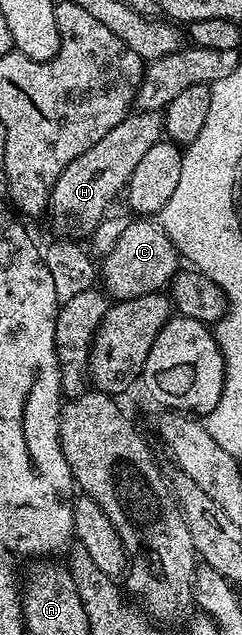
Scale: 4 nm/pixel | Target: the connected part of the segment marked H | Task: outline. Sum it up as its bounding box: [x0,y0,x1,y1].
[48,111,165,238]

